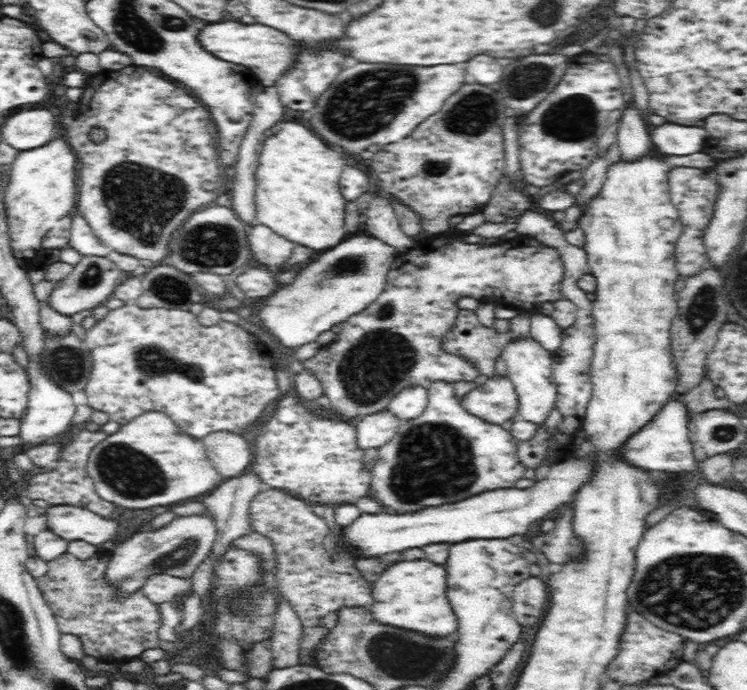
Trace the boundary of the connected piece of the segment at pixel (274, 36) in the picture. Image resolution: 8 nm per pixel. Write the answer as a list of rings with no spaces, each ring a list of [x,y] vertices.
[[[240,22],[208,24],[198,38],[204,49],[212,52],[214,56],[247,67],[261,87],[275,86],[277,79],[294,62],[295,47],[289,36],[277,28],[274,30],[264,24],[240,24]]]

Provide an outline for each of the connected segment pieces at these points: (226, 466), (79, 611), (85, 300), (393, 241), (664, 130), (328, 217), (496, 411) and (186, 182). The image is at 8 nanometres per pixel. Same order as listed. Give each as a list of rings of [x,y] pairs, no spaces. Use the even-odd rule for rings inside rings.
[[[218,430],[207,434],[203,443],[214,468],[225,478],[238,476],[251,466],[251,444],[241,433]]]
[[[66,552],[56,560],[47,562],[48,572],[37,579],[37,583],[57,620],[60,632],[76,636],[82,642],[87,656],[95,657],[109,667],[128,658],[141,657],[140,654],[148,648],[158,648],[158,630],[163,622],[155,601],[150,601],[142,590],[124,594],[118,586],[106,580],[106,560],[108,556],[98,558],[98,555],[88,560],[80,560]]]
[[[82,256],[79,264],[73,267],[73,270],[66,278],[54,285],[49,302],[51,306],[62,314],[76,314],[82,310],[90,310],[96,306],[104,304],[108,296],[113,294],[114,288],[118,284],[118,278],[122,280],[124,274],[120,274],[119,268],[116,268],[108,258],[98,258],[98,256]]]
[[[373,198],[366,210],[366,216],[368,218],[365,227],[370,232],[370,236],[398,248],[400,253],[416,246],[417,242],[406,236],[401,229],[396,213],[388,199]]]
[[[668,122],[652,130],[652,141],[656,152],[664,155],[694,154],[700,152],[708,132],[696,126],[676,126]]]
[[[296,122],[278,124],[278,132],[264,142],[260,154],[260,166],[256,170],[256,224],[271,228],[276,234],[314,251],[326,251],[340,244],[346,236],[344,228],[344,210],[346,200],[340,196],[338,178],[346,166],[346,160],[340,152],[330,150],[318,136],[314,136],[306,126]]]
[[[492,374],[490,380],[472,389],[462,398],[466,411],[492,424],[501,425],[509,420],[517,420],[517,394],[507,375]]]
[[[128,66],[118,72],[98,72],[88,88],[84,88],[80,104],[80,114],[74,119],[80,126],[70,126],[65,139],[80,160],[78,166],[78,190],[80,202],[78,208],[93,234],[96,234],[106,246],[114,248],[119,254],[132,256],[143,262],[156,263],[168,257],[168,242],[174,230],[184,222],[196,208],[210,204],[218,198],[214,190],[206,190],[204,184],[218,185],[220,182],[220,164],[216,154],[216,144],[212,142],[214,124],[210,114],[196,98],[176,84],[164,80],[142,66]],[[92,127],[106,130],[108,138],[102,144],[94,144],[88,138]]]

